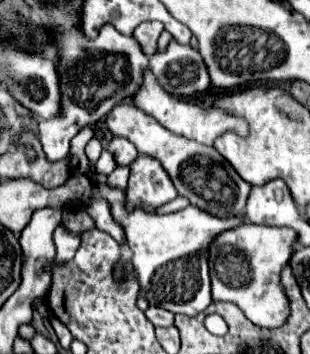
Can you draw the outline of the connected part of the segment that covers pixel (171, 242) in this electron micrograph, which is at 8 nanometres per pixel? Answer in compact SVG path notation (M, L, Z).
M108 183L92 185L92 197L106 199L110 203L110 213L118 225L122 225L128 247L132 249L132 265L136 267L138 281L142 289L146 289L146 299L150 305L164 307L172 313L182 315L198 315L210 303L210 273L208 273L208 247L220 231L228 231L246 221L244 215L236 215L232 219L216 219L216 215L208 215L208 211L200 211L200 207L188 205L178 213L168 215L148 215L140 209L128 209L126 191L120 187L110 187Z

